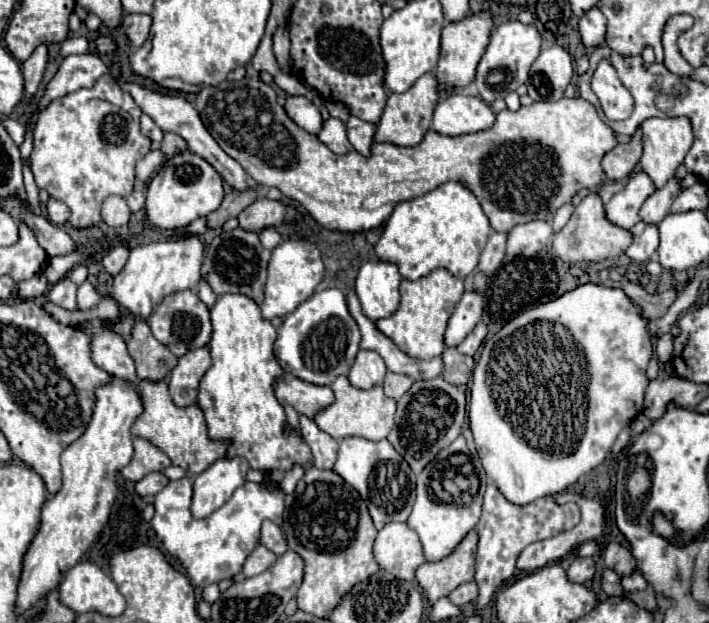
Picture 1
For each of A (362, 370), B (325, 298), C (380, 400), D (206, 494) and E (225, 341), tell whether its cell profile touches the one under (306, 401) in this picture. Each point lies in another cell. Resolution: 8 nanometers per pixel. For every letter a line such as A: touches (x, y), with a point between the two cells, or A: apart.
A: apart
B: touches (307, 381)
C: touches (330, 403)
D: apart
E: touches (275, 395)

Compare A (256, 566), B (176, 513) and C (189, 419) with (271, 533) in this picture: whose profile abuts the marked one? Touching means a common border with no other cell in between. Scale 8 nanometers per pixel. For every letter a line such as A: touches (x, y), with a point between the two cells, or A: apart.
A: touches (269, 549)
B: touches (262, 525)
C: apart

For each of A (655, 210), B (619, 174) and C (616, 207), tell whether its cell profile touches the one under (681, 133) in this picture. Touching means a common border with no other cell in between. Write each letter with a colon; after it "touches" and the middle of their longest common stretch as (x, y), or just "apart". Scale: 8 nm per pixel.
A: touches (665, 182)
B: touches (642, 146)
C: touches (649, 177)

